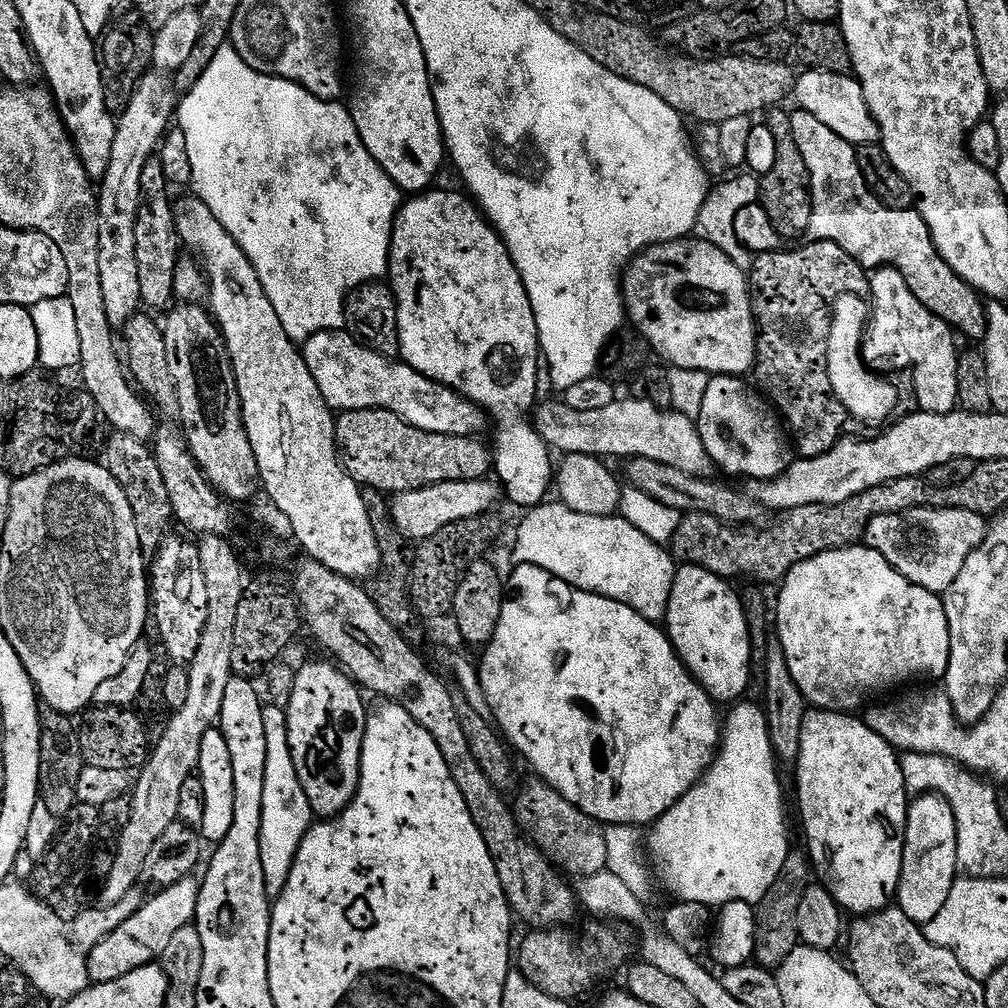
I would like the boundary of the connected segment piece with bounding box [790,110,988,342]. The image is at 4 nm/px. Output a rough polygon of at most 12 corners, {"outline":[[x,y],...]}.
{"outline":[[828,140],[828,204],[812,236],[903,287],[961,337],[983,341],[981,297],[933,246],[919,212],[864,185],[854,145]]}

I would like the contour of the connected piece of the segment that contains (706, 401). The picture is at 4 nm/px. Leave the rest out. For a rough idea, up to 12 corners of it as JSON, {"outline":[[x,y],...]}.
{"outline":[[713,375],[694,418],[717,469],[768,480],[790,463],[771,403]]}

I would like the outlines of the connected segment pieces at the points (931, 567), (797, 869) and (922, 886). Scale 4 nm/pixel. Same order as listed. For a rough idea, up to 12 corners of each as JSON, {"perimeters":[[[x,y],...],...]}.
{"perimeters":[[[958,508],[873,516],[863,543],[942,594],[984,540]],[[789,851],[755,909],[754,960],[775,969],[800,944],[810,860]],[[917,795],[902,831],[895,903],[917,926],[946,906],[951,807]]]}

